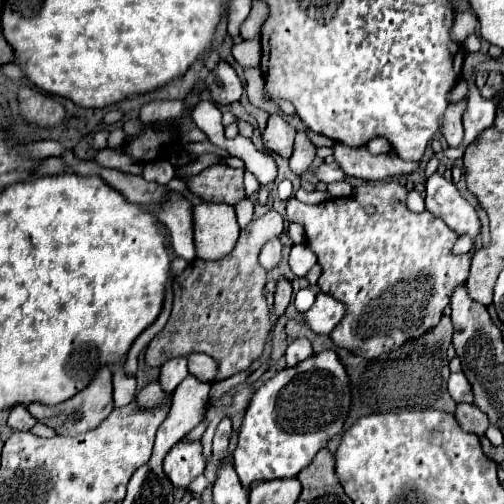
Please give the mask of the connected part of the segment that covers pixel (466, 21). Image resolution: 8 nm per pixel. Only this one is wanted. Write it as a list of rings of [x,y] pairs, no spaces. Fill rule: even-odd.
[[[459,11],[453,17],[453,27],[451,27],[451,39],[455,39],[455,43],[463,43],[467,39],[467,35],[471,35],[477,27],[477,17],[473,11]]]

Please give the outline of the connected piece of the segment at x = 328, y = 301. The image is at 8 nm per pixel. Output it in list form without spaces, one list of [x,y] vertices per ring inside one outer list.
[[[317,293],[311,309],[303,313],[303,321],[307,327],[311,327],[311,331],[315,331],[319,335],[327,335],[343,319],[343,315],[345,315],[343,303],[339,303],[331,295]]]

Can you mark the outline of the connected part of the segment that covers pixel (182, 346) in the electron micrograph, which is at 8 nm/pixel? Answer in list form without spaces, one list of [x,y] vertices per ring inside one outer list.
[[[267,211],[251,221],[239,235],[235,249],[217,261],[193,259],[189,267],[173,279],[173,311],[161,333],[157,333],[145,351],[149,367],[161,367],[173,357],[205,353],[219,363],[217,381],[247,369],[263,351],[271,331],[271,311],[265,303],[267,271],[257,263],[261,247],[283,233],[283,217]]]

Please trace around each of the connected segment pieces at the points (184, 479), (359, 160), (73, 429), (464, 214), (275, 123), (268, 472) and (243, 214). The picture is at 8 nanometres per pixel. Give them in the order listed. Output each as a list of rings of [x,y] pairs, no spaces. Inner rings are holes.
[[[185,439],[179,441],[167,453],[163,469],[175,487],[187,487],[205,469],[205,455],[203,455],[201,439],[193,443]]]
[[[335,145],[333,157],[345,175],[367,179],[367,181],[381,181],[393,175],[407,175],[417,169],[417,163],[409,163],[399,159],[397,155],[371,155],[367,147],[345,147]]]
[[[103,367],[103,369],[99,371],[99,375],[97,375],[83,391],[79,391],[75,397],[67,399],[67,401],[61,403],[61,405],[49,407],[49,405],[41,405],[41,403],[31,403],[27,409],[29,409],[29,413],[31,413],[37,421],[41,421],[41,423],[49,425],[51,429],[55,429],[57,435],[81,435],[81,433],[85,433],[85,431],[89,431],[89,429],[97,429],[97,425],[101,425],[101,421],[113,411],[111,369],[109,369],[109,367]]]
[[[433,173],[427,179],[425,191],[425,205],[435,217],[443,219],[457,235],[469,235],[473,239],[477,237],[481,229],[477,211],[459,195],[455,183],[447,181],[439,173]]]
[[[269,115],[267,129],[263,133],[263,145],[281,157],[291,157],[293,139],[295,129],[281,115]]]
[[[323,351],[319,355],[311,355],[301,365],[291,369],[283,369],[267,379],[259,391],[253,395],[247,413],[243,417],[243,425],[239,431],[239,443],[233,453],[235,471],[241,483],[251,485],[253,481],[271,481],[271,479],[287,479],[297,477],[301,469],[305,469],[315,453],[327,445],[327,441],[343,431],[343,423],[349,413],[351,393],[349,393],[349,377],[345,367],[341,365],[335,351]]]
[[[243,199],[243,201],[239,201],[239,203],[235,205],[239,227],[245,227],[245,225],[251,221],[251,217],[253,217],[253,207],[255,207],[255,205],[253,205],[249,199]]]

